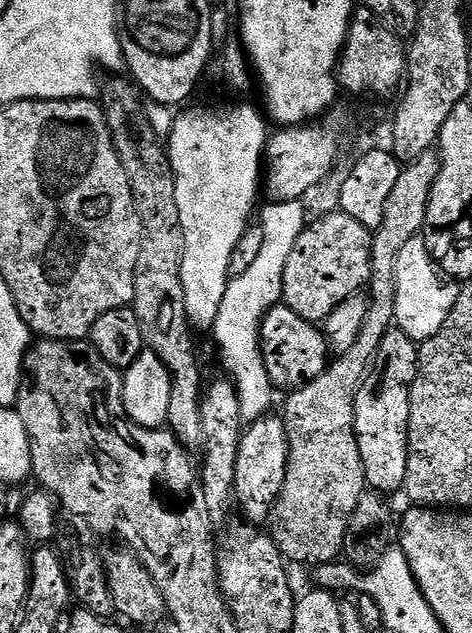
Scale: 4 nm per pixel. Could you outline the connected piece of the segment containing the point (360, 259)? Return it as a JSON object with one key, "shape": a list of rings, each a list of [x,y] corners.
{"shape":[[[338,209],[316,223],[308,222],[285,265],[282,302],[302,319],[322,324],[345,297],[360,294],[370,284],[372,238],[373,233],[361,221],[353,221]]]}

